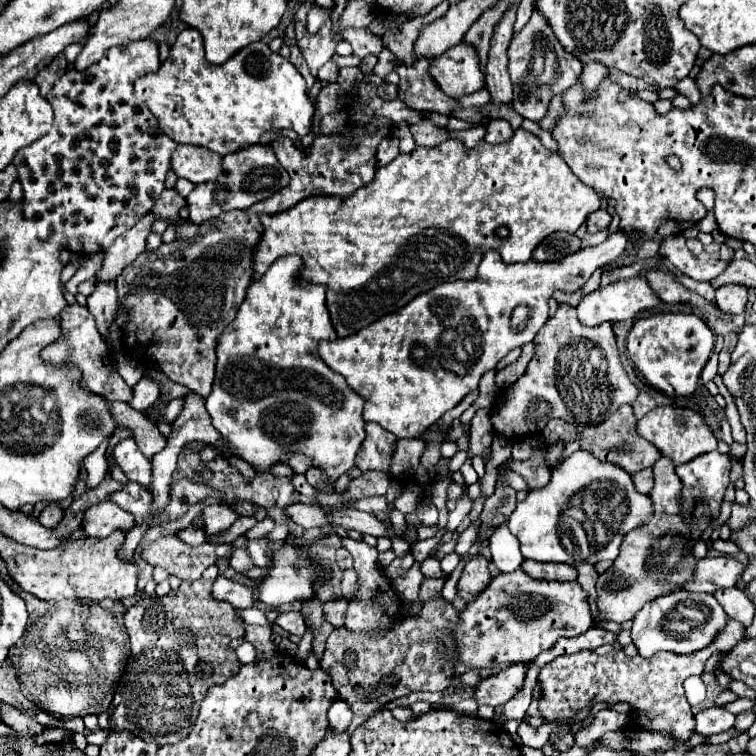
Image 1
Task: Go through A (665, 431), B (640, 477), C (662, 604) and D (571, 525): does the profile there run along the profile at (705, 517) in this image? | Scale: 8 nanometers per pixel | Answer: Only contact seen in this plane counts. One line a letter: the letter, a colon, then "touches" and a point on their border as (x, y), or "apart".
A: touches (695, 457)
B: apart
C: apart
D: apart

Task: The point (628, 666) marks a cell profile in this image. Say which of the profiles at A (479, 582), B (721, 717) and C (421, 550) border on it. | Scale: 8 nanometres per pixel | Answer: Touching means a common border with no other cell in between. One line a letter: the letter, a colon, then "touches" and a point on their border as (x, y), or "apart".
A: apart
B: touches (694, 723)
C: apart

